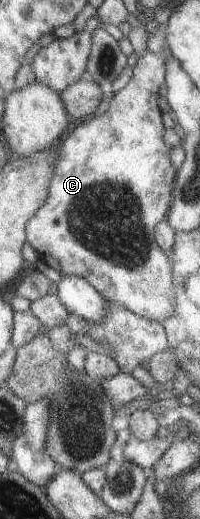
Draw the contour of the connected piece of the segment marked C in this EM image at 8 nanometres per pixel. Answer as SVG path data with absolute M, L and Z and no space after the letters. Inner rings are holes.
M140 24L137 28L132 28L127 37L135 50L134 57L136 64L133 66L133 73L130 80L118 91L110 101L110 107L104 114L92 117L80 122L72 124L67 134L59 146L57 159L53 162L53 175L49 182L49 191L45 203L36 211L25 226L25 235L28 244L34 247L38 253L39 261L54 268L64 275L74 275L85 278L98 292L108 301L114 301L121 304L124 308L130 310L134 314L158 321L160 324L164 319L171 317L175 313L175 288L173 285L173 276L171 264L168 255L157 245L153 230L155 226L167 217L170 210L172 191L175 189L175 178L177 169L170 164L171 149L164 140L164 123L162 123L162 111L158 105L158 90L165 81L165 58L160 53L151 53L146 48L146 42L150 33L146 33L146 28Z

